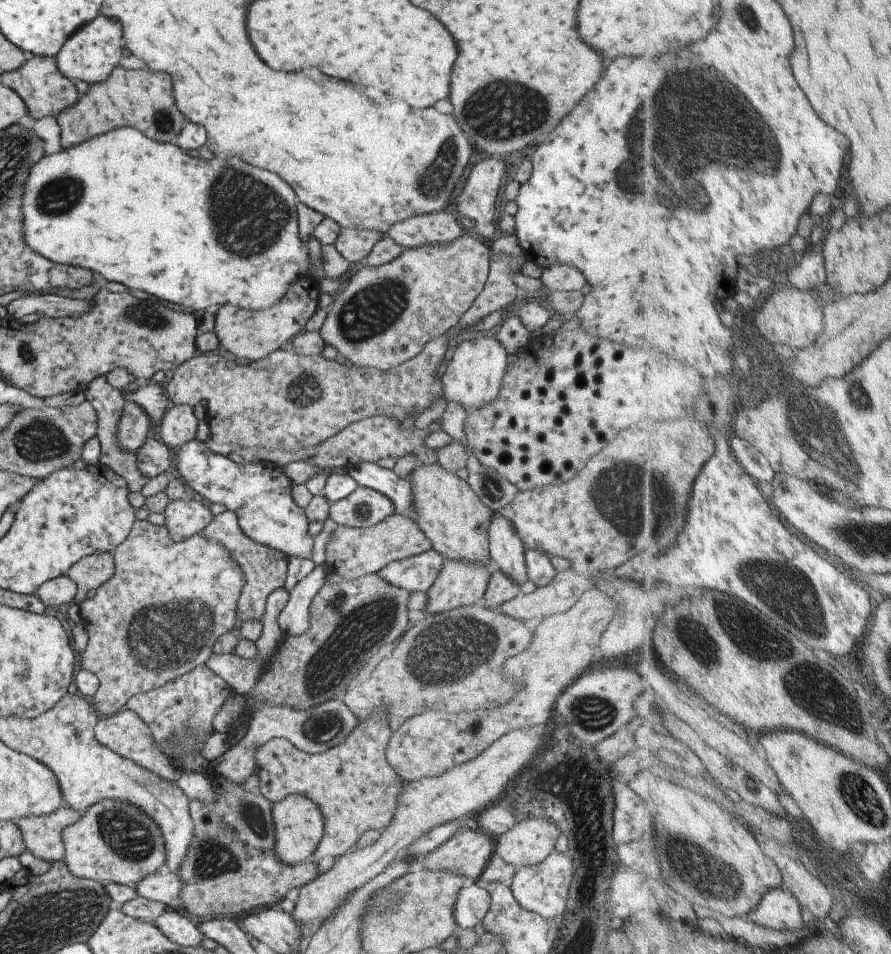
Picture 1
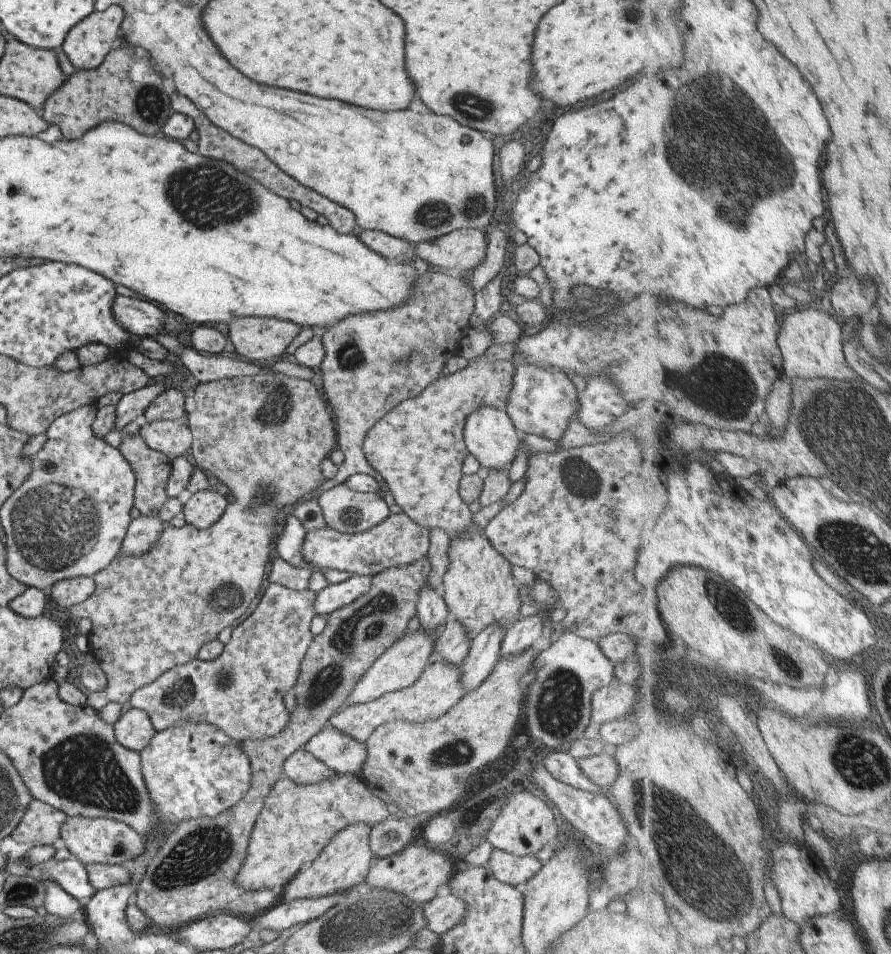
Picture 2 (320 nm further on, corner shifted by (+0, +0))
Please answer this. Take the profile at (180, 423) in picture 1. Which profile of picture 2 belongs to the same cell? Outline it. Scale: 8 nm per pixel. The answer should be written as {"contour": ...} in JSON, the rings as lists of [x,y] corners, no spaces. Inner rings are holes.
{"contour":[[[184,420],[147,421],[138,429],[143,442],[154,451],[161,451],[169,460],[183,455],[192,443],[191,431]]]}

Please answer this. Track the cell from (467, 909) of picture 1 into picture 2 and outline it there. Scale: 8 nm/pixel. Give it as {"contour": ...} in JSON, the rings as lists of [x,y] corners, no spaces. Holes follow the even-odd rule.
{"contour":[[[441,886],[433,898],[422,905],[426,927],[436,936],[441,936],[457,924],[463,918],[464,912],[464,902],[454,897],[448,886]]]}

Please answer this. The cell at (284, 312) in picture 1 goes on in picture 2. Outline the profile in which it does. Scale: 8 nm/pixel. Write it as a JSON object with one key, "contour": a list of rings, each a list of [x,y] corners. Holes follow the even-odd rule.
{"contour":[[[235,318],[229,324],[229,342],[234,352],[251,362],[279,356],[297,334],[295,324],[271,318]]]}

